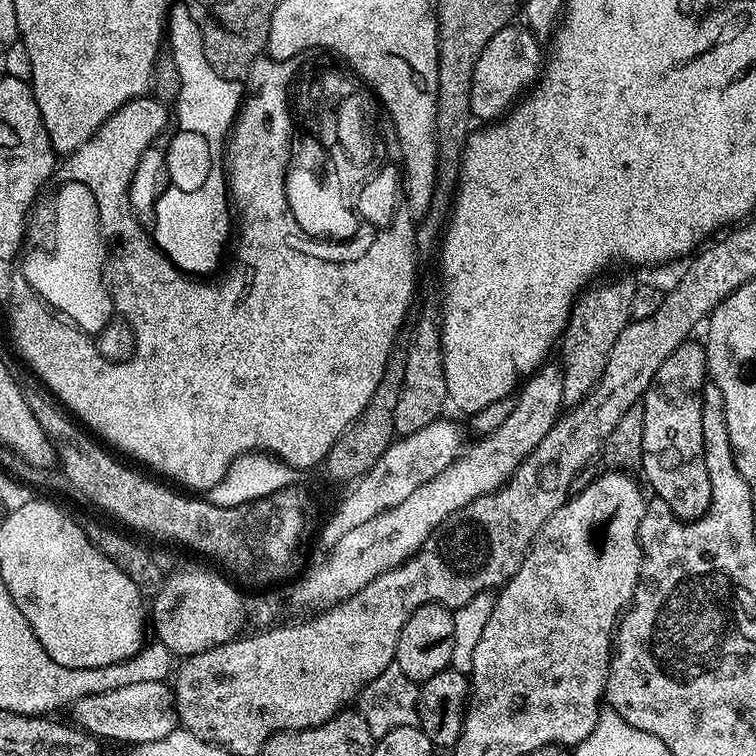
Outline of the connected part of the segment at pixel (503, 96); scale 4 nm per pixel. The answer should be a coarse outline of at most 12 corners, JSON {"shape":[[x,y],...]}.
{"shape":[[513,22],[478,54],[470,110],[495,122],[539,81],[537,33]]}

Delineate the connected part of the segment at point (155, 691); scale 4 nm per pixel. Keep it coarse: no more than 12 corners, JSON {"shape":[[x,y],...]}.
{"shape":[[163,680],[133,682],[72,704],[75,727],[125,746],[178,726]]}

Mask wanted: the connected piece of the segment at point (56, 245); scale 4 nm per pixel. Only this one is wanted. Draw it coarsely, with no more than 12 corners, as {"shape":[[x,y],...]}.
{"shape":[[61,183],[22,274],[81,332],[114,316],[94,194]]}

